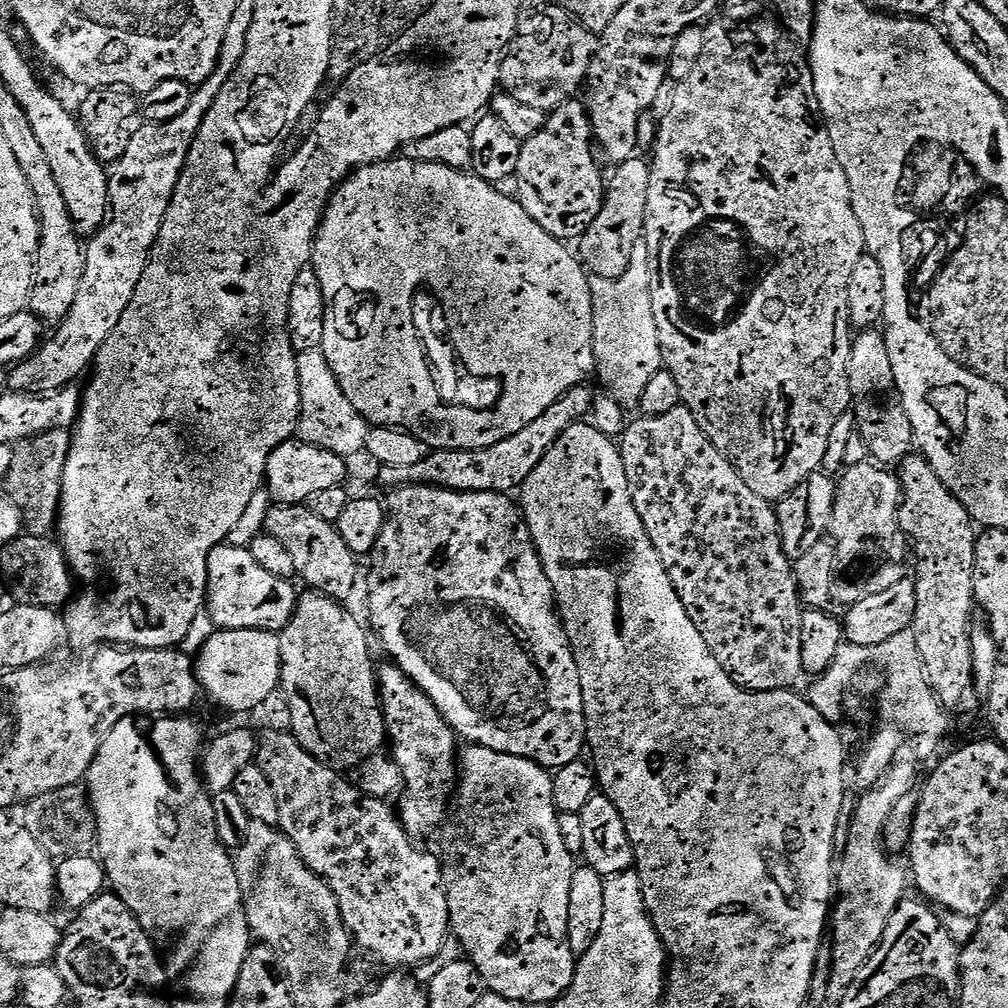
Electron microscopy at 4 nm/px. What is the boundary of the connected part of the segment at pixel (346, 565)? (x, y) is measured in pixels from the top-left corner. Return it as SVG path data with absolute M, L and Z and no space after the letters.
M272 506L264 516L263 531L286 546L294 558L294 570L304 579L309 589L339 602L347 602L356 588L358 557L342 542L339 532L329 521L318 518L304 506Z

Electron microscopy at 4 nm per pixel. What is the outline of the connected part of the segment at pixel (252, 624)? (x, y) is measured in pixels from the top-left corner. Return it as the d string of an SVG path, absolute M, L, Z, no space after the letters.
M232 542L219 544L208 555L208 589L206 616L220 630L262 630L281 633L296 610L298 592L292 589L292 580L274 578L258 562L254 562L247 547L235 548Z

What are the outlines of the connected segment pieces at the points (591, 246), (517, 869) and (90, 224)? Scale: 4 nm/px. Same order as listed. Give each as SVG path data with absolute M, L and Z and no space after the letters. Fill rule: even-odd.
M628 160L617 166L606 180L602 210L590 226L578 237L580 260L598 279L618 279L630 266L630 254L642 240L644 210L648 193L649 165L640 160Z
M480 744L465 749L458 787L454 792L451 822L445 823L442 829L442 867L444 889L448 895L448 922L460 920L460 916L544 916L544 924L532 924L532 928L528 928L528 932L532 932L532 936L528 936L532 956L528 956L528 952L516 952L516 936L520 936L524 928L508 928L508 932L496 932L496 936L492 936L492 932L484 932L484 936L476 932L472 950L466 956L478 970L484 968L484 964L488 964L488 960L484 960L484 956L488 956L488 940L496 940L496 944L492 944L492 956L500 956L500 960L492 960L492 964L504 964L504 976L496 972L496 976L486 977L487 991L505 996L507 1000L520 1000L526 1006L551 1005L572 985L577 962L564 928L560 928L560 936L552 936L552 916L564 916L564 912L571 912L571 878L574 871L574 858L570 850L566 850L566 842L562 842L560 817L552 793L553 777L549 769L521 756L490 750ZM504 936L508 936L508 944L500 944Z
M27 85L19 93L19 105L26 110L27 121L40 132L40 139L44 140L42 150L48 148L52 152L52 160L56 160L56 174L54 178L61 192L68 192L68 214L75 225L75 230L81 237L88 238L100 231L105 220L110 215L108 207L108 178L109 173L99 160L93 155L85 135L80 131L75 117L52 96L47 87L35 89Z

